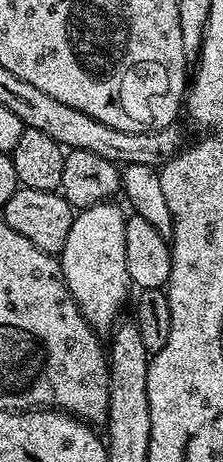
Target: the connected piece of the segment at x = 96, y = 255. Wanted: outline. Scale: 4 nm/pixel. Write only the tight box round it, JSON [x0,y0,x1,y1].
[57,202,131,330]

